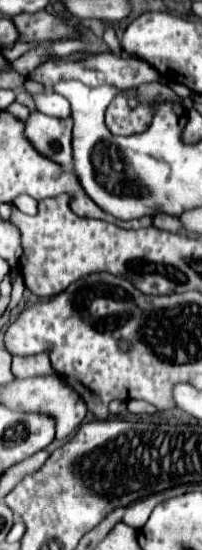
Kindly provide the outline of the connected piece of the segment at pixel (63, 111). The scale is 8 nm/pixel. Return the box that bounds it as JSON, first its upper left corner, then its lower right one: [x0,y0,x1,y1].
[29,90,71,118]

